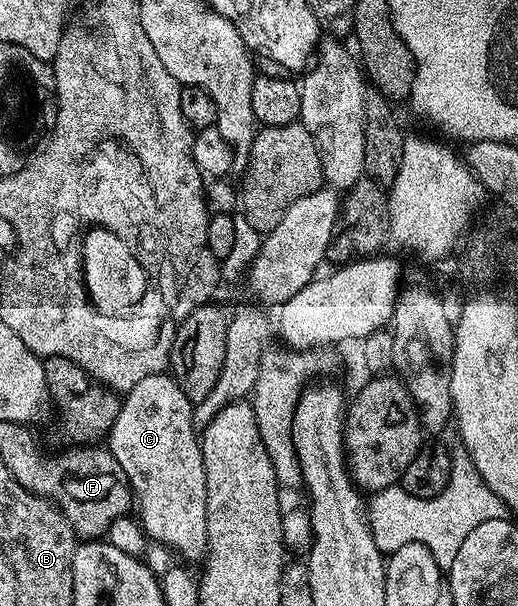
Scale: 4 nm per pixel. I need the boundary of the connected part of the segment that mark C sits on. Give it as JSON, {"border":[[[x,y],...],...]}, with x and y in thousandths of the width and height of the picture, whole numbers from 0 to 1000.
{"border":[[[320,614],[286,620],[278,632],[280,644],[282,657],[268,660],[266,677],[237,673],[224,686],[208,718],[208,741],[232,772],[239,772],[239,785],[247,785],[263,853],[284,889],[338,908],[347,919],[361,921],[351,922],[361,929],[388,929],[402,904],[402,805],[386,710],[375,701],[376,665],[355,653],[342,624]]]}

